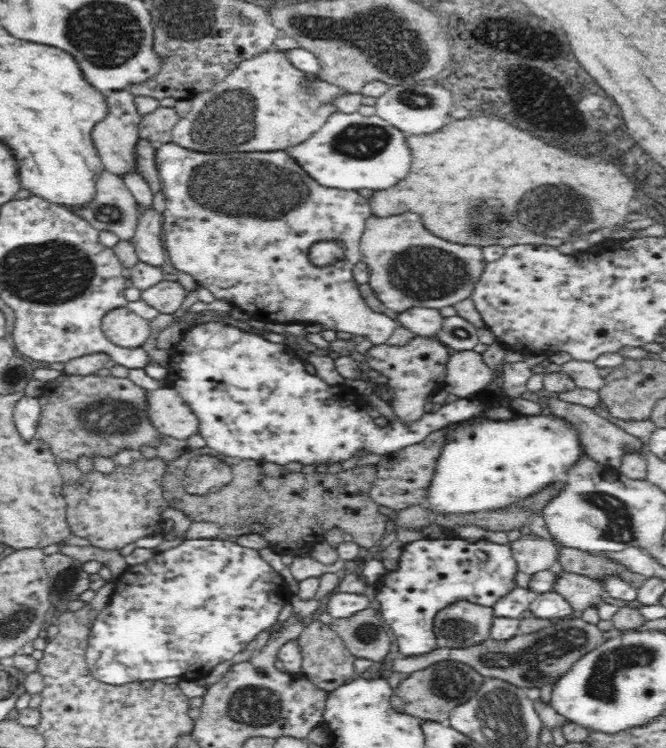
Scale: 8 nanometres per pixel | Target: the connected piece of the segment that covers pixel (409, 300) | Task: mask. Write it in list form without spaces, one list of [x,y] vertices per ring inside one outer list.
[[[410,212],[410,214],[386,216],[386,218],[371,214],[362,228],[364,230],[360,234],[359,249],[361,261],[369,269],[368,283],[376,293],[378,300],[382,300],[382,304],[386,304],[386,308],[396,312],[397,315],[416,306],[439,310],[444,306],[454,306],[457,302],[470,297],[487,263],[481,247],[444,242],[442,238],[430,234],[424,228],[420,214]]]

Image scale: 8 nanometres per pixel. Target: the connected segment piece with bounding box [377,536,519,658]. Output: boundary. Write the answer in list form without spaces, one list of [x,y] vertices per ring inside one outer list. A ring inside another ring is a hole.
[[[458,536],[438,538],[438,540],[423,538],[405,544],[399,556],[397,570],[385,578],[384,587],[378,588],[377,594],[377,599],[381,604],[382,618],[394,633],[398,652],[404,654],[403,658],[412,658],[421,657],[436,650],[438,646],[433,628],[438,612],[460,601],[484,608],[493,608],[498,601],[518,588],[516,583],[518,572],[517,563],[511,554],[511,544],[494,544],[486,539],[471,542]]]

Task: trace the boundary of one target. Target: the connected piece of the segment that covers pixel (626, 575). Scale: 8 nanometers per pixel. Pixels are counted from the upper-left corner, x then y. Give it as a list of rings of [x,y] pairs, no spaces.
[[[571,547],[559,550],[558,561],[564,573],[576,574],[587,578],[594,578],[604,582],[606,578],[618,578],[634,589],[640,588],[645,577],[626,571],[623,566],[615,564],[606,557],[593,556],[591,553],[580,552]]]

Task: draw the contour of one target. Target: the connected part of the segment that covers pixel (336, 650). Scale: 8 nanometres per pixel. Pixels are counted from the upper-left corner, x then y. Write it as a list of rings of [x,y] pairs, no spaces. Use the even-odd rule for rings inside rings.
[[[307,621],[302,633],[297,638],[298,646],[301,650],[302,662],[300,662],[300,672],[305,680],[320,691],[330,693],[336,688],[343,686],[356,677],[354,670],[354,656],[342,643],[342,639],[330,626],[322,624],[320,621]]]

